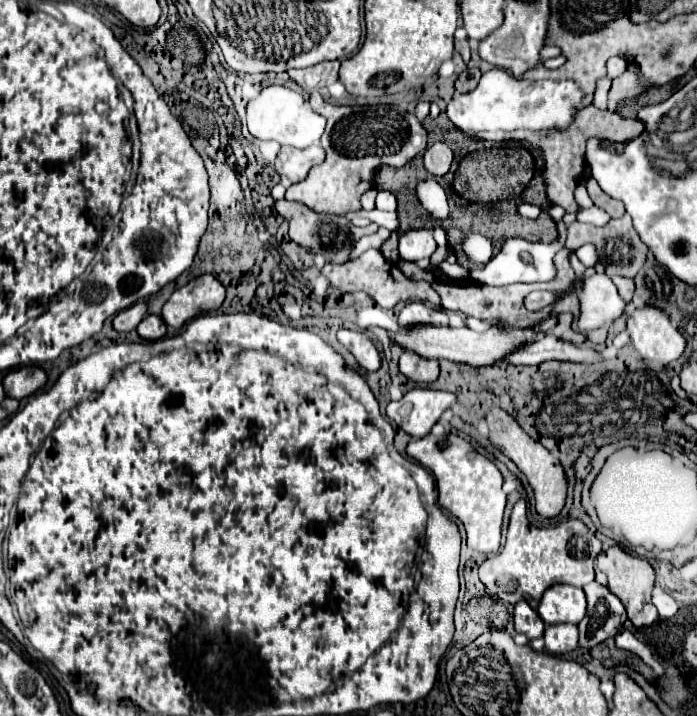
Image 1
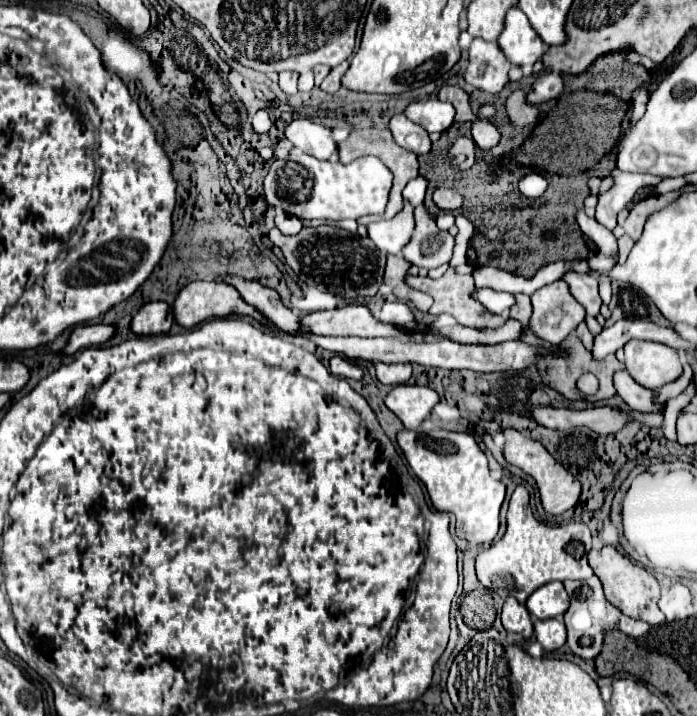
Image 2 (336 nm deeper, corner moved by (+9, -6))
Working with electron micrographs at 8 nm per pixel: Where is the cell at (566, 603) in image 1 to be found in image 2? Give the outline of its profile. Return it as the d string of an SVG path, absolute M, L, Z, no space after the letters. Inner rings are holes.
M547 582L527 598L525 606L535 618L555 618L569 608L569 596L561 582Z

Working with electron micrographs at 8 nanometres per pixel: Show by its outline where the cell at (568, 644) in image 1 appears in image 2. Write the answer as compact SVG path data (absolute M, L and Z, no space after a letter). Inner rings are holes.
M551 618L551 620L533 620L535 624L535 638L541 642L541 646L551 652L557 650L565 644L567 640L567 630L563 624L563 618Z

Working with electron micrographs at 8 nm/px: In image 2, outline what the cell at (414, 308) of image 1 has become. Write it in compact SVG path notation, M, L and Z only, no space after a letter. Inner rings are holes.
M385 302L385 306L379 312L379 320L385 324L395 324L395 326L415 326L413 312L407 304L403 302Z

